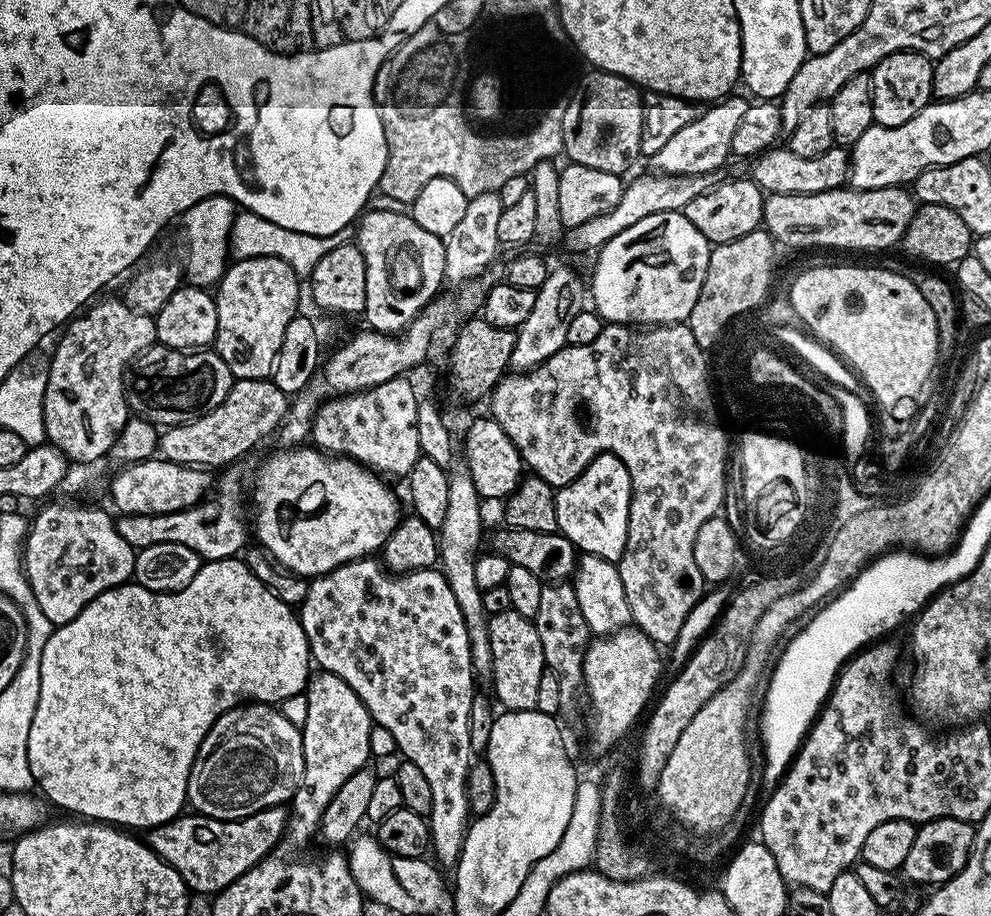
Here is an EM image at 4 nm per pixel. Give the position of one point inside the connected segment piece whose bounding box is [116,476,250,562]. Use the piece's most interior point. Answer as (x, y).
(215, 528)

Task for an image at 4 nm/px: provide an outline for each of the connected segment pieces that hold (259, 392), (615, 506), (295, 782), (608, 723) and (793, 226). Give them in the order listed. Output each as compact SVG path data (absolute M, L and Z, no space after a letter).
M271 379L236 380L230 394L210 414L189 424L165 427L158 436L158 452L161 457L175 464L187 464L194 468L217 470L223 464L232 464L244 456L255 444L275 433L284 422L290 407L289 393L278 390Z
M612 452L598 454L592 459L590 466L586 466L586 470L582 470L582 474L578 478L574 478L572 484L555 489L555 493L560 535L567 538L581 553L589 552L613 562L620 561L626 550L628 515L632 501L632 479L630 478L630 470L626 470L624 463Z
M249 702L232 708L214 722L206 734L188 779L187 803L197 813L215 820L241 820L267 808L284 806L296 795L304 773L304 734L288 716L271 704Z
M635 626L621 628L611 636L601 636L589 643L583 691L586 700L592 703L592 744L598 751L614 747L635 726L636 719L645 715L648 699L660 680L660 652L658 645Z
M850 186L809 196L768 194L764 197L763 227L777 245L788 248L853 248L880 252L901 243L918 204L907 187L855 190Z

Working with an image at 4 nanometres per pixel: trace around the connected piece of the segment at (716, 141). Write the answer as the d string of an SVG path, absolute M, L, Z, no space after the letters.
M736 95L715 101L701 111L699 118L690 126L678 130L678 134L674 134L674 138L670 138L670 142L666 142L666 146L662 146L662 150L650 158L650 164L656 167L653 169L665 176L706 176L719 173L719 168L732 156L734 130L738 130L749 106L747 99L743 100Z

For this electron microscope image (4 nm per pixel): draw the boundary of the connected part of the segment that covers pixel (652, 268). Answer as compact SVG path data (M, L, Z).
M683 211L659 212L626 226L622 234L614 234L595 253L596 269L590 280L590 304L601 320L610 324L629 326L659 326L662 324L682 324L687 321L698 294L702 294L702 282L706 278L706 266L710 262L712 248L708 239L686 218Z

